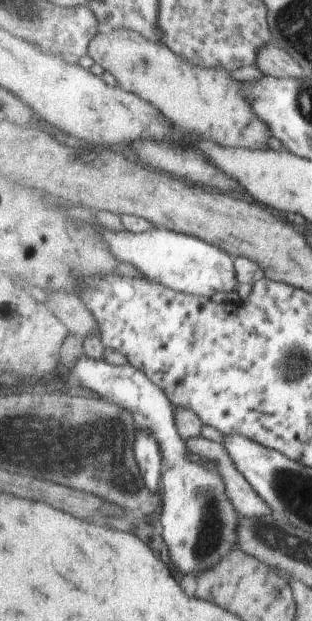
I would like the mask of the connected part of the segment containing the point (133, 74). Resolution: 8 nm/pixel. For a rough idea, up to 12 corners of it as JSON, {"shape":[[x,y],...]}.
{"shape":[[121,29],[89,55],[193,141],[271,147],[227,67]]}

